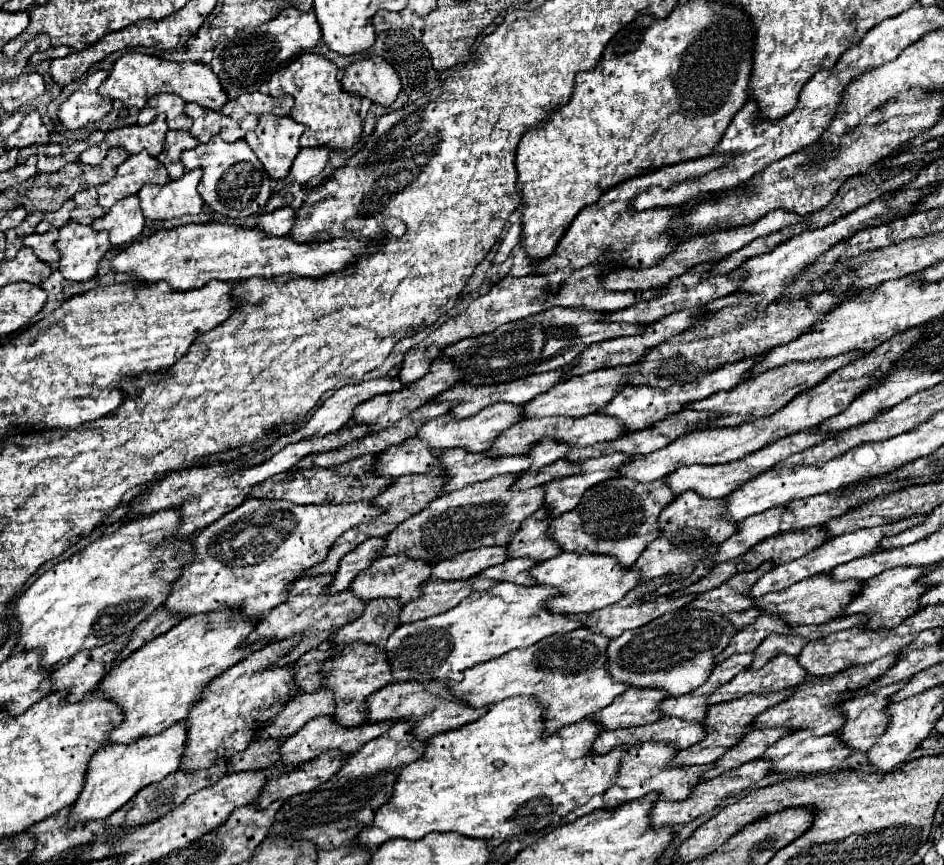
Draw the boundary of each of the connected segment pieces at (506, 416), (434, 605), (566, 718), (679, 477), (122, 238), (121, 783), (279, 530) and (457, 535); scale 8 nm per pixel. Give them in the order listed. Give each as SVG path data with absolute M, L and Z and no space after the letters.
M504 401L496 403L496 405L490 405L488 409L482 409L480 413L472 415L472 417L466 417L466 419L456 419L456 417L448 417L448 415L442 415L442 417L436 417L432 421L428 421L420 431L418 431L418 439L422 441L428 441L432 445L432 451L434 453L440 453L440 451L446 451L446 449L452 449L452 447L464 447L464 449L470 449L474 453L480 453L480 451L488 451L492 447L492 441L506 429L510 429L512 425L516 425L518 421L522 421L520 417L520 409L524 409L524 405L508 405Z
M426 581L422 585L422 595L414 601L408 601L400 613L400 623L414 623L432 615L440 615L456 607L466 599L474 589L494 587L498 581Z
M582 627L560 637L548 637L538 645L532 645L530 649L504 653L504 657L480 663L474 669L468 669L462 681L458 683L448 681L448 687L458 699L466 701L472 707L486 707L506 697L532 695L544 705L546 709L544 733L552 735L554 731L566 725L574 725L584 717L604 709L630 687L612 681L612 675L608 673L606 665L608 641L610 641L608 637L596 635L590 629Z
M816 427L804 429L800 433L794 433L792 437L784 437L780 441L774 441L772 445L766 445L764 449L750 453L748 457L742 457L740 461L730 461L728 465L688 465L688 467L682 467L676 473L668 475L668 483L670 483L672 491L678 495L692 489L700 497L706 497L706 499L726 497L728 493L732 493L732 489L736 489L736 485L744 485L744 481L750 481L752 477L758 477L760 473L772 469L774 465L784 461L788 455L794 455L794 453L800 453L808 447L814 447L814 445L822 443L824 439L828 439L828 437L824 437L824 433L816 433Z
M130 195L122 201L118 201L104 217L100 217L92 223L92 229L96 229L96 231L106 229L110 235L110 243L114 247L136 241L136 237L144 229L144 215L140 213L138 197Z
M180 721L164 729L164 733L158 733L156 737L140 737L136 745L106 745L90 761L86 773L86 785L78 801L72 805L70 827L74 827L78 821L104 819L110 813L118 811L148 783L158 783L166 775L178 771L184 751L186 751L186 721Z
M246 499L240 507L226 513L222 519L208 525L194 539L196 559L184 567L182 577L174 583L166 609L180 613L182 617L206 613L216 607L240 607L248 617L268 615L276 605L288 599L288 585L296 581L306 569L326 559L334 541L348 529L368 523L378 517L382 509L374 501L358 501L348 505L296 505L290 501L268 501L268 499Z
M508 473L434 499L430 507L420 511L416 517L406 519L386 537L388 545L382 549L382 553L406 553L408 557L436 563L444 561L444 557L454 557L456 553L488 545L506 545L508 537L516 533L516 529L520 529L520 525L544 503L544 489L534 487L524 493L512 493L512 481L516 481L516 475Z

